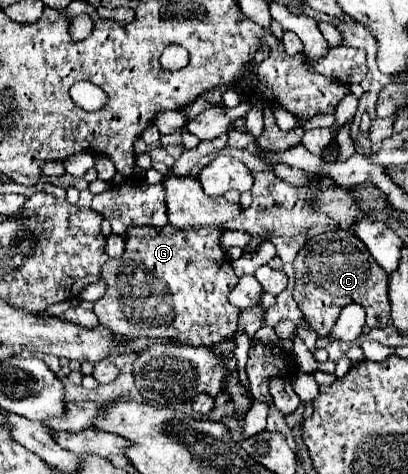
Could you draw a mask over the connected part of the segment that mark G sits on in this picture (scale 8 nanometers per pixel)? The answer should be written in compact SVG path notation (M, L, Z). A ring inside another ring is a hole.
M168 223L162 229L152 226L137 226L137 237L127 235L125 251L121 257L109 259L101 269L101 279L107 283L107 291L95 301L95 315L115 335L123 337L169 337L187 345L213 347L237 329L239 309L229 303L229 293L239 281L231 267L227 251L221 247L219 227L199 226L177 229Z

